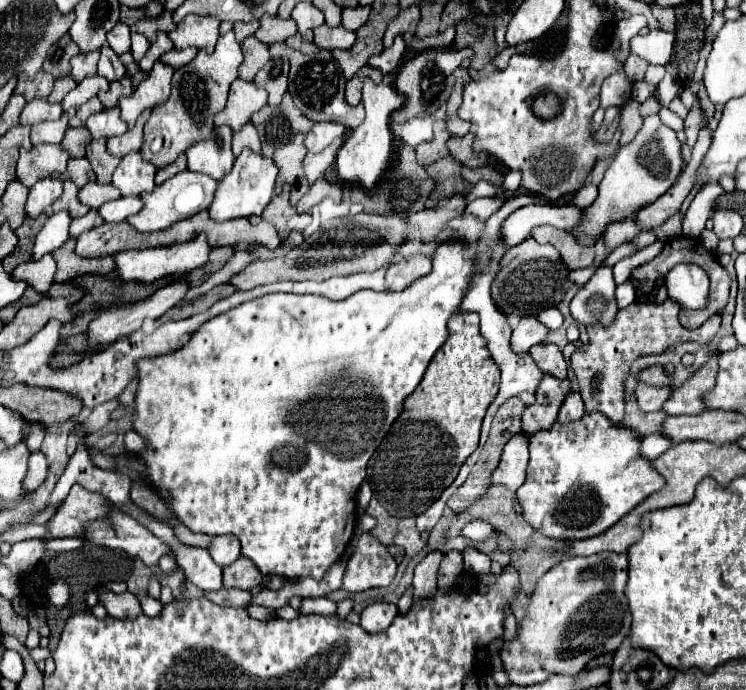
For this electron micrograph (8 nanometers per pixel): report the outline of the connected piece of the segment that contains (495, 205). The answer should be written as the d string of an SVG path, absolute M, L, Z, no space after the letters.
M492 197L492 199L474 199L466 205L466 213L472 213L476 217L488 219L492 213L496 213L500 209L500 205L504 205L506 199L504 197Z

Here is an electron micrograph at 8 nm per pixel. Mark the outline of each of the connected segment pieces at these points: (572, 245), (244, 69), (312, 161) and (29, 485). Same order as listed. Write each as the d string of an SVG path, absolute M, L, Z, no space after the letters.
M542 225L542 227L532 229L530 235L540 243L554 245L560 251L560 255L562 255L564 263L568 265L568 269L588 267L594 261L594 245L582 245L568 231L560 231L560 229L554 229L550 225Z
M248 37L242 43L242 53L244 53L244 63L238 69L238 75L244 81L252 81L254 75L270 61L268 55L268 45L260 43L256 37Z
M338 137L336 141L332 141L332 145L320 153L308 153L304 159L304 171L308 177L308 183L312 185L318 177L324 175L324 171L336 161L336 151L342 147L342 137Z
M32 453L28 459L28 473L24 477L24 489L34 491L40 483L44 483L48 475L48 463L42 453Z

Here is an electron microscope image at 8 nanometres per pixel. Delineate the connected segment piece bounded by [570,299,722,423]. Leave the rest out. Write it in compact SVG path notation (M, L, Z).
M666 299L664 303L648 303L648 301L634 301L626 309L620 309L616 315L616 323L608 329L590 325L588 337L590 343L582 345L570 359L570 365L576 373L576 379L580 383L580 395L584 399L586 413L600 411L610 421L620 423L624 417L624 381L630 375L630 367L636 359L646 355L660 355L668 347L674 347L684 341L698 341L708 343L720 329L722 315L712 315L702 327L690 331L684 329L678 321L680 305L676 301Z

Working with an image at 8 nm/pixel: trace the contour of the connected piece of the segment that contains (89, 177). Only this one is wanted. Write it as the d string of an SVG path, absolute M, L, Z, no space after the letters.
M70 159L66 171L62 175L58 175L58 179L62 179L62 181L70 179L72 183L76 183L76 187L84 187L86 183L94 181L96 175L92 173L88 159Z

